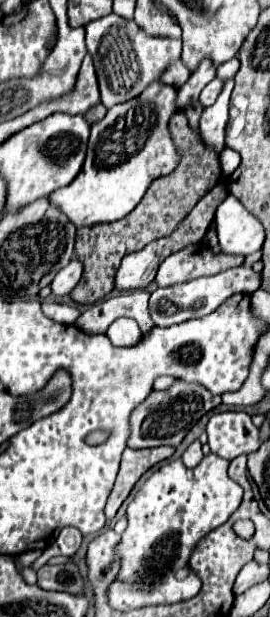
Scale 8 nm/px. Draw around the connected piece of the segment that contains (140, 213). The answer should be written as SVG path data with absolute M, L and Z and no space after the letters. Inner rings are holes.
M177 111L175 117L171 117L171 139L175 141L175 147L179 149L179 165L175 167L175 173L169 173L167 177L159 177L159 181L151 183L151 189L143 195L143 201L121 221L115 221L111 225L95 225L91 229L77 229L75 237L75 257L83 261L83 277L79 285L69 293L69 297L75 303L93 305L99 299L103 299L113 289L113 279L119 269L119 263L123 255L133 253L149 245L151 241L157 241L161 237L167 237L173 233L173 229L183 221L183 217L195 207L195 203L219 183L221 165L219 157L197 139L197 135L189 129L187 117L183 111Z

